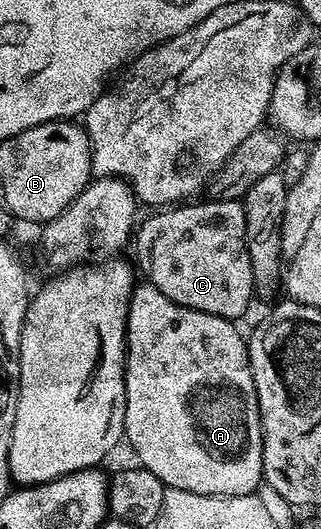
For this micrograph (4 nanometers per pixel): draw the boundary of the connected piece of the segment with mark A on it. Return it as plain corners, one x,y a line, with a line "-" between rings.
143,284
136,285
134,292
131,294
129,316
127,317
127,363
125,364
125,372
123,373
123,379
125,380
125,424
123,425
123,432
125,442
131,445
132,452
139,457
139,460
137,460
138,465
151,472
157,480
163,482
166,489
184,489
185,492
201,493
205,496
235,497
256,493
263,482
263,429
261,428
261,420
259,419
259,401
257,400
255,385
253,384
253,372
249,364
249,356
247,355
247,344
244,335
239,335
239,330
235,326
238,325
230,318
222,318
221,316
206,314
200,310
185,308
181,304
169,300
169,296
165,296
156,286
150,284
144,284
144,286

